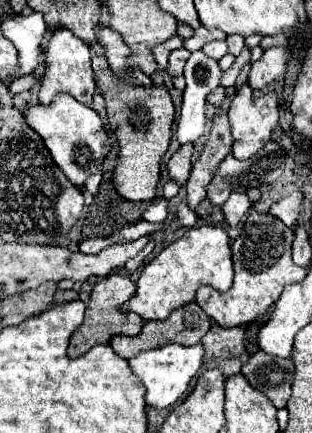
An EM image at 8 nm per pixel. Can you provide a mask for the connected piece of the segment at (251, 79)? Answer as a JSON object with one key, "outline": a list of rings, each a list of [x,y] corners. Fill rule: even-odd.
{"outline":[[[282,47],[266,49],[264,55],[252,63],[248,73],[248,85],[254,91],[258,91],[270,85],[280,75],[284,75],[284,71],[286,71],[286,51]]]}

